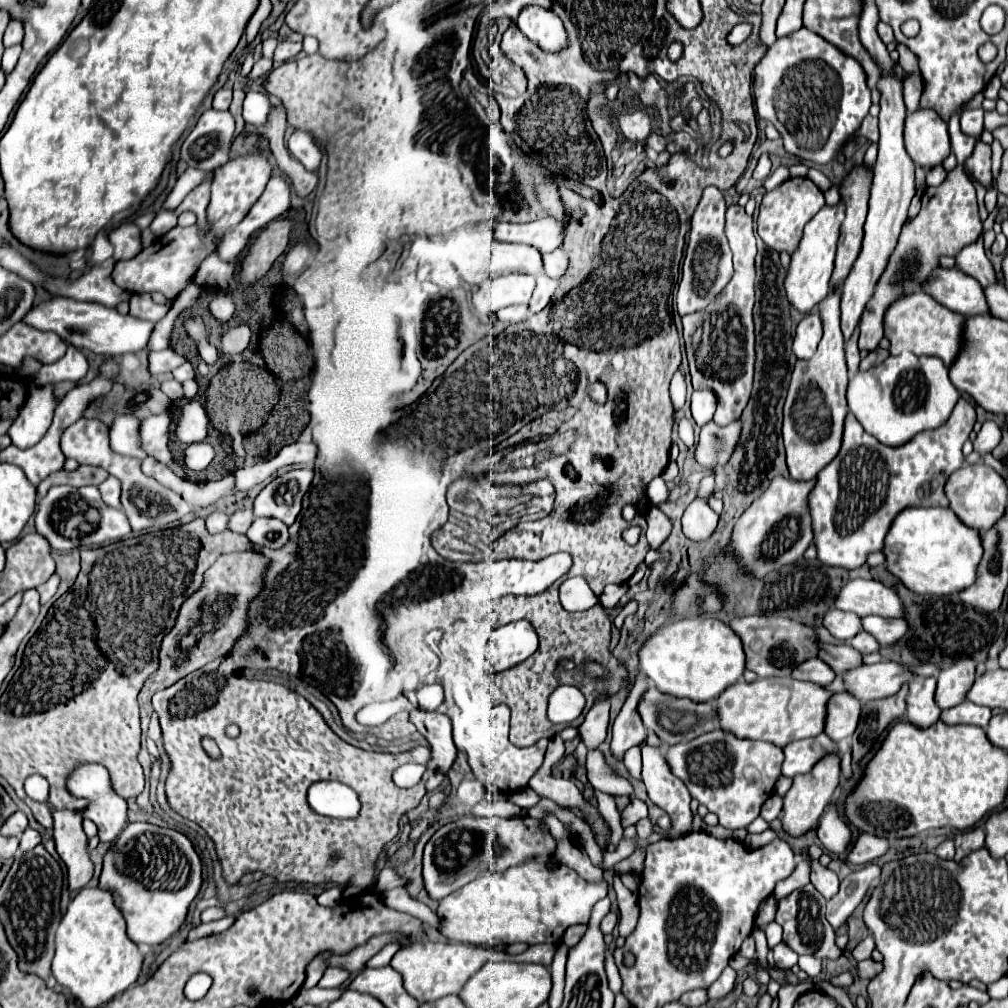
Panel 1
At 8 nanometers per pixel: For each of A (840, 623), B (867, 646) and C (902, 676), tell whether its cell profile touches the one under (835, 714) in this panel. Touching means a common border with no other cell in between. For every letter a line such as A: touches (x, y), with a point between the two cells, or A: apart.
A: apart
B: apart
C: touches (853, 696)

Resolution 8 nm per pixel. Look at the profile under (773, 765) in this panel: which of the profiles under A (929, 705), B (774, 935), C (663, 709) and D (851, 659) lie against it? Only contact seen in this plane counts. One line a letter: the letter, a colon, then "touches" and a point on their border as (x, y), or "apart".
A: apart
B: apart
C: touches (692, 738)
D: apart

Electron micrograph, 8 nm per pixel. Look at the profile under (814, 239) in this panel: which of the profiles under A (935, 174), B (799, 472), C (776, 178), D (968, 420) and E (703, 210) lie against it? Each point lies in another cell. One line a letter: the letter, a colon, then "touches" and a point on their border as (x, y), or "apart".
A: apart
B: touches (822, 298)
C: apart
D: apart
E: apart

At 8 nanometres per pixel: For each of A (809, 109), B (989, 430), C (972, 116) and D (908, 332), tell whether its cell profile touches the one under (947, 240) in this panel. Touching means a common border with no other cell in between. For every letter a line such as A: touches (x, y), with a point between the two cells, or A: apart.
A: apart
B: apart
C: touches (963, 131)
D: touches (890, 304)

